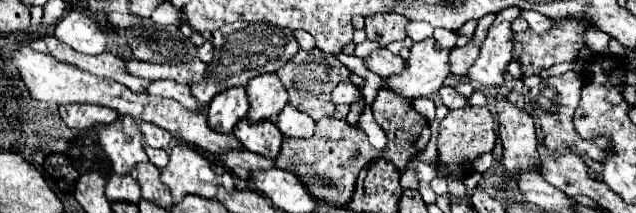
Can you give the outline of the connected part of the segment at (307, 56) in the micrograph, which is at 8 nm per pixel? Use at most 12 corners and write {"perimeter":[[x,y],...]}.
{"perimeter":[[319,48],[277,72],[289,104],[315,122],[333,116],[331,90],[349,68]]}

